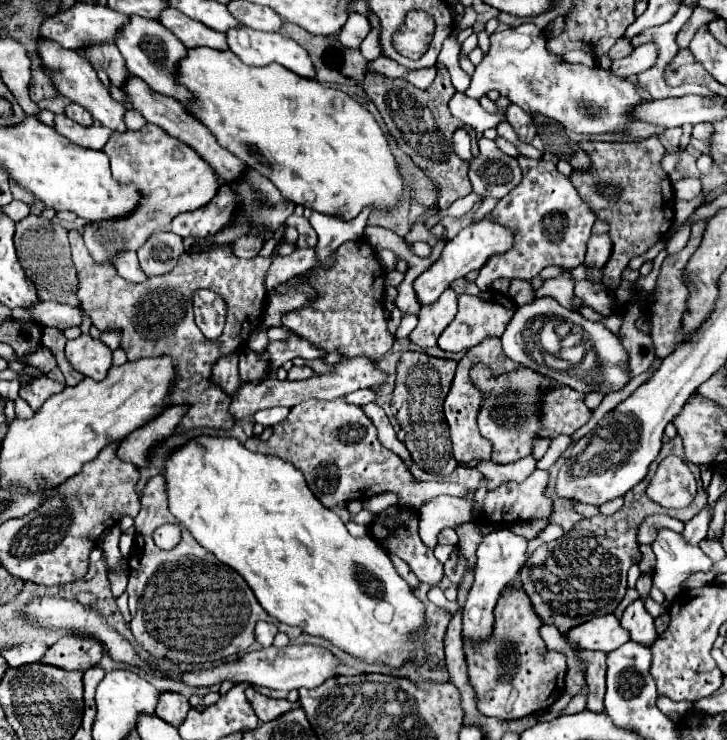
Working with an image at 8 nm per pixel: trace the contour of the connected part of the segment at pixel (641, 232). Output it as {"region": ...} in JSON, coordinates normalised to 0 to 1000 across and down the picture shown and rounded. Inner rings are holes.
{"region":[[[897,184],[880,192],[823,192],[823,189],[801,189],[795,192],[795,197],[812,211],[812,227],[806,232],[801,230],[787,230],[784,243],[790,249],[790,254],[795,257],[795,262],[801,265],[801,270],[806,270],[806,276],[812,276],[812,281],[817,281],[817,289],[823,292],[823,297],[836,300],[839,311],[836,319],[842,322],[842,343],[836,349],[836,354],[828,362],[828,376],[825,381],[845,392],[853,384],[856,368],[864,359],[864,351],[869,346],[883,346],[889,343],[924,305],[927,297],[927,257],[922,251],[919,238],[911,232],[908,227],[908,214],[913,211],[916,200],[911,197],[911,192]]]}

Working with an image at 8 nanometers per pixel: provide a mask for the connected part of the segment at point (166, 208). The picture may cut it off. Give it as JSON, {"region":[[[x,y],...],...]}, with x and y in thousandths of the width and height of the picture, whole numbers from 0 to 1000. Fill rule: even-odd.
{"region":[[[201,168],[195,176],[173,176],[173,178],[154,178],[146,200],[140,200],[151,214],[154,238],[165,249],[184,249],[193,259],[193,273],[179,292],[165,292],[157,297],[140,300],[121,300],[113,308],[116,330],[135,357],[157,354],[157,346],[171,338],[190,338],[206,316],[231,311],[234,297],[259,284],[270,284],[286,276],[297,257],[300,241],[292,227],[267,208],[264,200],[250,195],[248,189],[231,184],[223,173],[212,168]]]}

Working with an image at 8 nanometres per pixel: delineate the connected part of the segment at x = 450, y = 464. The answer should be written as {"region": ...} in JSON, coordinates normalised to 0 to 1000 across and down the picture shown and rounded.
{"region":[[[556,476],[545,492],[545,524],[539,530],[539,557],[558,581],[558,605],[567,622],[589,641],[619,643],[630,624],[622,616],[622,597],[616,573],[611,568],[608,546],[619,527],[627,503],[627,486],[597,484],[583,476]]]}

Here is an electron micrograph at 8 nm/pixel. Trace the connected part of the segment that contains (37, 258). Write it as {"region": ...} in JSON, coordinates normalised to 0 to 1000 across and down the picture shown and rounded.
{"region":[[[39,292],[22,303],[19,330],[22,330],[25,351],[36,373],[47,381],[55,405],[74,405],[94,414],[107,414],[107,403],[105,403],[107,376],[105,376],[105,362],[99,359],[99,349],[96,349],[96,330],[94,330],[91,308],[58,292]]]}

